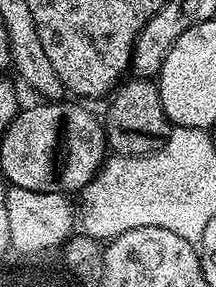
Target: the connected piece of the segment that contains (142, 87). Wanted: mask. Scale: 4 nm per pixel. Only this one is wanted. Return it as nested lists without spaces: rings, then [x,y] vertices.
[[[152,79],[131,80],[125,80],[107,102],[108,114],[102,117],[104,137],[107,148],[113,154],[124,157],[148,156],[159,151],[166,143],[170,122],[162,107],[157,82]]]

